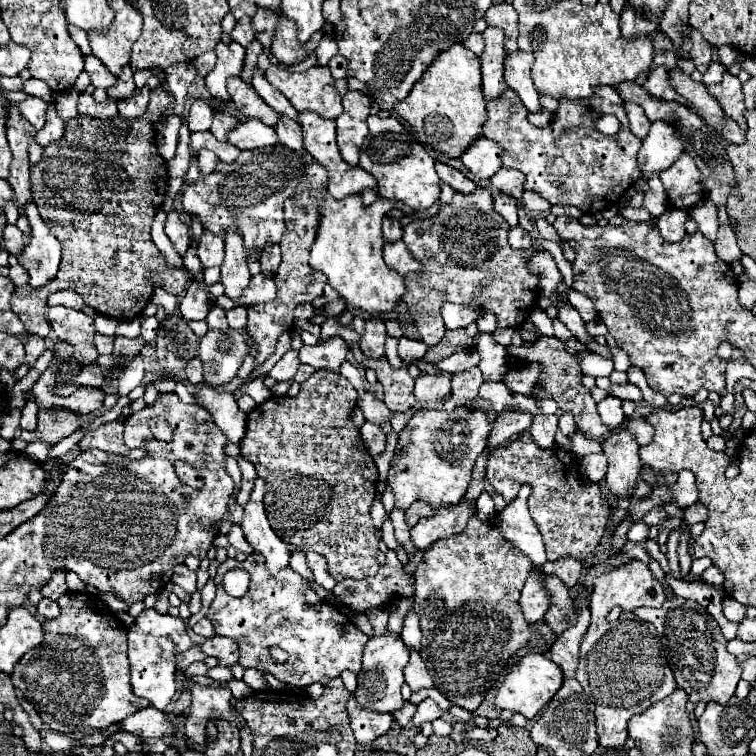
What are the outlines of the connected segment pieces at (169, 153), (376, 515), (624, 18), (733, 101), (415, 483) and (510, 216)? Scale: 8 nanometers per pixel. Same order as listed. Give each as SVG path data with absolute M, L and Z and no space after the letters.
M169 117L167 125L164 125L163 129L155 136L159 153L165 161L171 161L175 157L181 125L183 125L183 117Z
M375 497L373 505L371 505L371 519L373 519L373 523L375 523L375 529L381 529L381 525L383 525L385 519L387 519L387 511L385 511L385 507L383 507L381 497Z
M625 5L623 13L621 13L621 33L625 39L635 39L635 37L645 37L645 35L653 35L657 31L657 23L639 15L635 9L631 9L629 5Z
M725 73L721 83L709 85L709 93L719 101L719 105L727 113L727 117L731 117L743 131L747 131L745 103L743 103L743 91L741 91L739 79L731 73Z
M469 407L467 415L437 409L417 411L399 433L399 443L389 469L389 487L395 495L395 507L407 511L417 499L427 501L435 509L457 505L471 481L475 459L487 447L489 429L487 415L473 407Z
M495 193L495 211L509 223L509 227L519 225L519 215L517 215L517 201L511 199L509 195Z

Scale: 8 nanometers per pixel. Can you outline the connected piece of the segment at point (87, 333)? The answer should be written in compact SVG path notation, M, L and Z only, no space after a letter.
M49 307L47 319L55 335L73 347L73 359L85 367L97 361L99 353L95 349L95 325L83 311L67 307Z

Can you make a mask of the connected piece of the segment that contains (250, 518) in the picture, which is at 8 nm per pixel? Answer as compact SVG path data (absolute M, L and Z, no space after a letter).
M257 477L251 493L251 501L245 505L245 517L241 529L249 545L265 557L267 571L275 575L279 573L279 569L285 569L289 565L291 551L289 545L283 539L279 539L269 525L263 509L263 495L265 495L265 481Z

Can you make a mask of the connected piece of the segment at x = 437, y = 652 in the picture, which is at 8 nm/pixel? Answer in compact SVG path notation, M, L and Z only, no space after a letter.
M475 513L469 517L463 533L441 539L425 551L423 563L417 567L417 591L413 597L413 609L419 615L423 635L421 657L435 681L435 687L453 705L475 711L483 703L485 695L509 673L515 653L529 645L533 625L523 617L519 597L531 569L531 559L503 539L495 525L483 523Z

